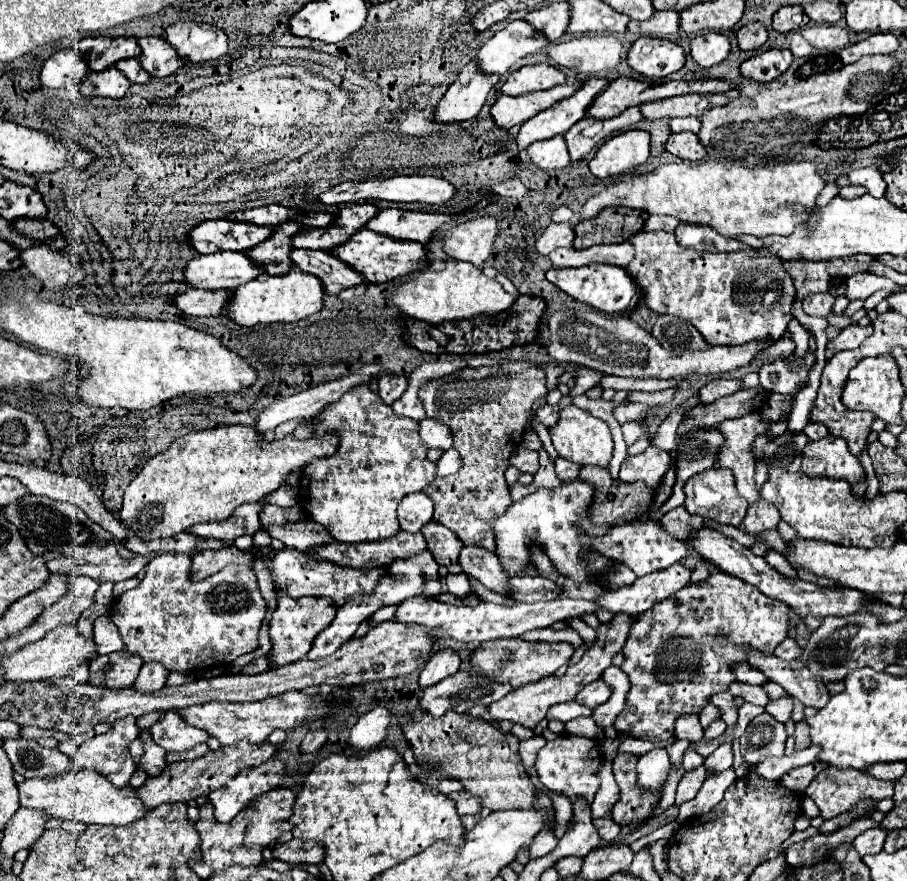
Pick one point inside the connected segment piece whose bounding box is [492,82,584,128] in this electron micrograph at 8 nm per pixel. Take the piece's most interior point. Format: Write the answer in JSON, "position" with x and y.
{"position":[509,111]}

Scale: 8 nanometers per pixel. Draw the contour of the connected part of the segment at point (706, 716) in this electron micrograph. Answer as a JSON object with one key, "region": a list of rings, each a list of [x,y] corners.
{"region":[[[709,703],[700,710],[700,722],[702,722],[704,728],[706,728],[708,724],[712,724],[714,720],[720,720],[720,718],[722,718],[722,714],[720,714],[720,710],[713,704]]]}

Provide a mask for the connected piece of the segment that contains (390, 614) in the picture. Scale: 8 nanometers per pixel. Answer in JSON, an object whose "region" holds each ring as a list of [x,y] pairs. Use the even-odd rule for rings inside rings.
{"region":[[[392,605],[379,609],[370,618],[370,627],[373,628],[383,621],[393,620],[397,608],[397,605]]]}

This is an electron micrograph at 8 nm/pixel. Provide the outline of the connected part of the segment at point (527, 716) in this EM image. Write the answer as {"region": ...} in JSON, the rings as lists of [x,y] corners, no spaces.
{"region":[[[614,616],[612,622],[602,624],[598,628],[596,644],[584,652],[584,656],[578,664],[568,666],[568,670],[562,678],[548,676],[546,680],[540,680],[538,684],[528,684],[526,688],[518,688],[518,692],[508,692],[502,700],[488,706],[488,714],[494,720],[510,720],[512,724],[522,724],[526,728],[534,728],[546,716],[546,712],[552,704],[574,700],[576,692],[580,692],[586,684],[590,684],[602,676],[602,672],[612,664],[612,656],[622,650],[622,644],[626,642],[626,636],[630,630],[630,622],[632,622],[632,616]]]}

